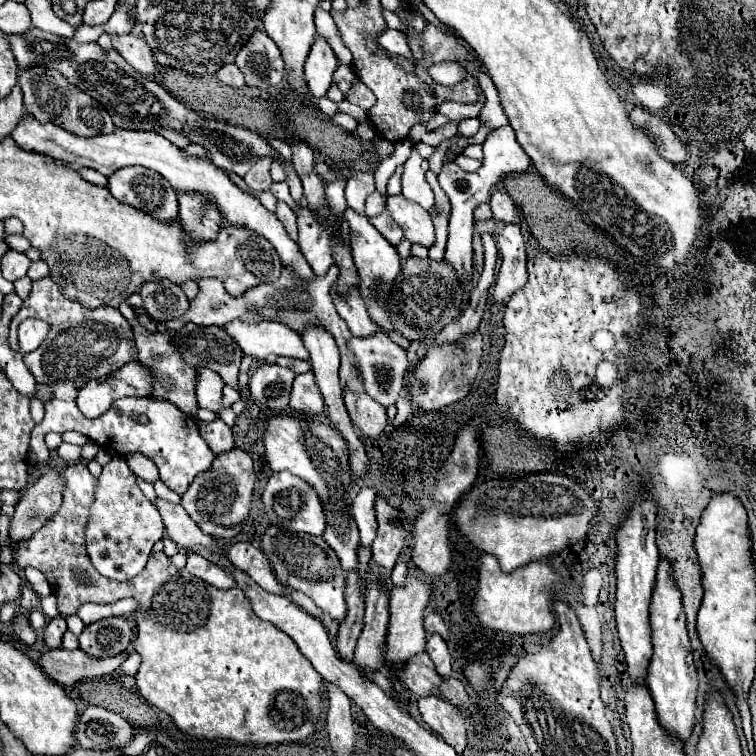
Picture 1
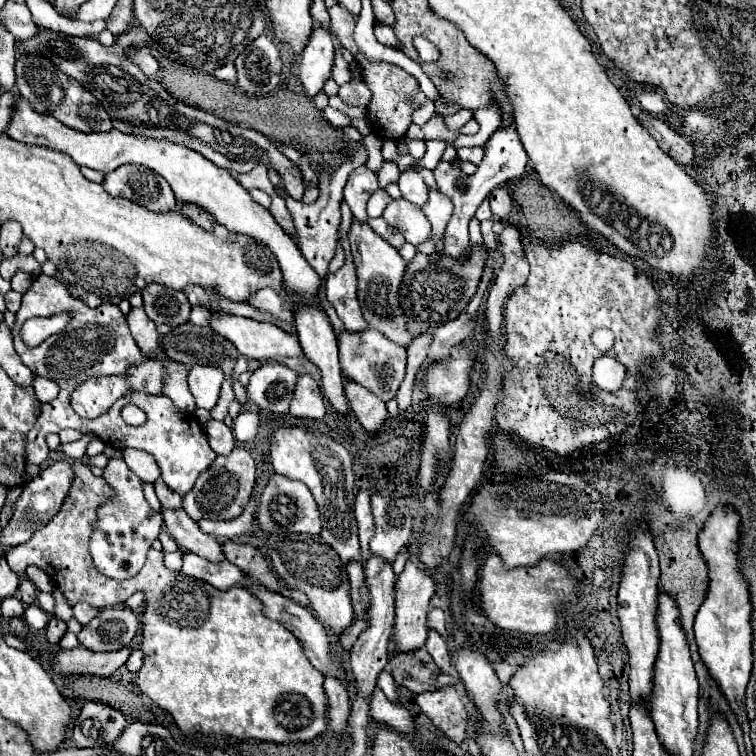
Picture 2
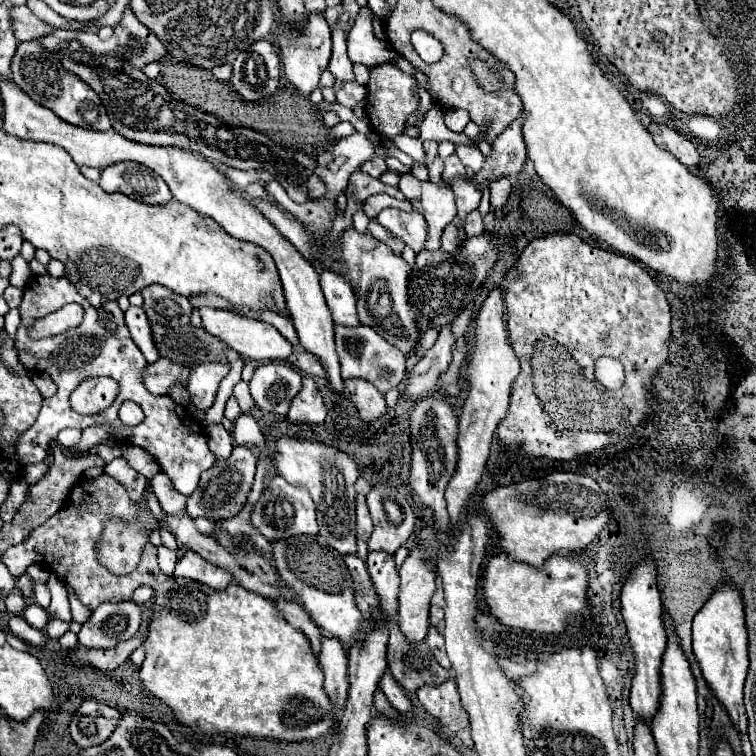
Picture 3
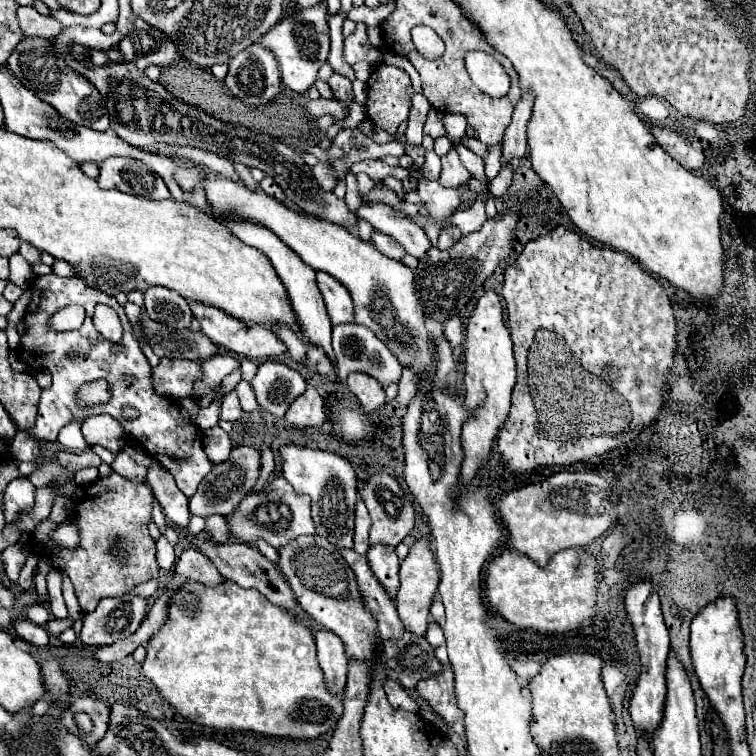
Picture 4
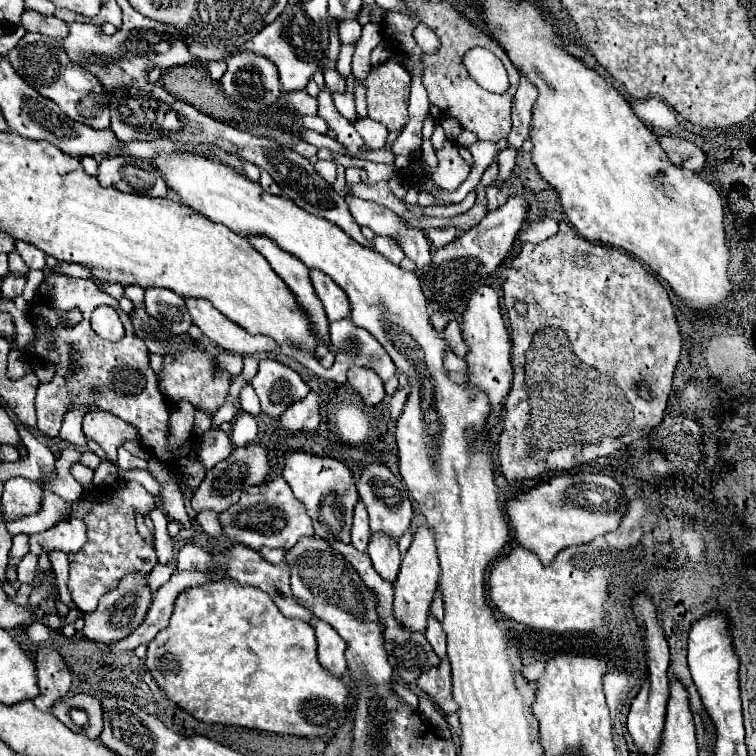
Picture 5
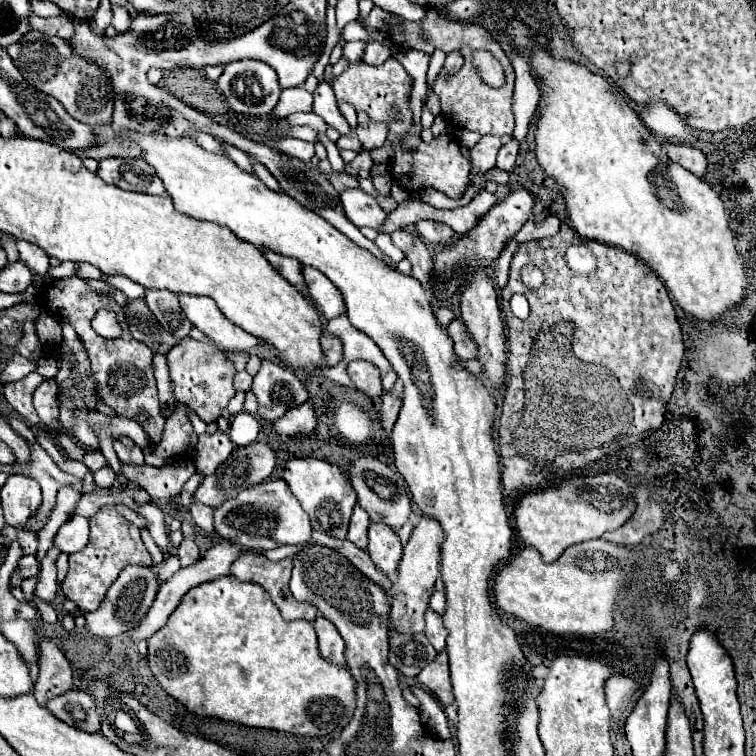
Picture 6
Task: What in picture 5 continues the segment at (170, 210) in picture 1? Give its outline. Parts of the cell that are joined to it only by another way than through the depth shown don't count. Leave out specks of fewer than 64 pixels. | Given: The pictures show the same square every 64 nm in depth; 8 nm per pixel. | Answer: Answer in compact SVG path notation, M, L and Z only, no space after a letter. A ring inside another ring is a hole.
M108 156L100 162L98 182L102 186L112 186L122 192L146 194L146 196L168 196L168 186L160 172L150 166L150 162L134 156Z

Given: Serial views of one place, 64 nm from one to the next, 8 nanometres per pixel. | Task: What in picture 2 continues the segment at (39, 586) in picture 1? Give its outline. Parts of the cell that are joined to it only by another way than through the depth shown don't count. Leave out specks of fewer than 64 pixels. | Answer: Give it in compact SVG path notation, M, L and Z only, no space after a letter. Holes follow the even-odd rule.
M28 566L28 568L26 568L26 578L32 580L38 590L42 590L42 592L52 592L52 582L50 582L50 578L48 578L40 568Z

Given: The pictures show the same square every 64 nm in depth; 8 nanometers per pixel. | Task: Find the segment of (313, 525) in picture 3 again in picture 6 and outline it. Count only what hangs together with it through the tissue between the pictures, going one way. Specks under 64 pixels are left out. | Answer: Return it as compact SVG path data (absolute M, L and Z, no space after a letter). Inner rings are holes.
M266 480L238 494L238 498L224 502L214 512L216 532L248 550L270 550L284 544L306 544L312 538L312 524L296 496L284 480Z

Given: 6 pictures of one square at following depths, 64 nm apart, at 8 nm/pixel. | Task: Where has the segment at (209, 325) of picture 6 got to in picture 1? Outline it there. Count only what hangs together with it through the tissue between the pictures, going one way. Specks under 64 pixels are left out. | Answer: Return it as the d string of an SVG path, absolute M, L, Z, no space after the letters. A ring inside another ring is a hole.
M232 322L224 326L228 334L240 344L242 352L256 358L266 360L270 356L288 356L310 360L308 350L304 348L300 332L276 324L276 322L260 322L260 324L246 324L246 322Z

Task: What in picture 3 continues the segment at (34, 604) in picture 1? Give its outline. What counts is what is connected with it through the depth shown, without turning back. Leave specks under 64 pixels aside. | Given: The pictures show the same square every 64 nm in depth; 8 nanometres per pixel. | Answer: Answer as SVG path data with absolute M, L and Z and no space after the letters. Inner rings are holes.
M22 574L22 576L18 578L16 586L20 588L20 592L22 592L26 598L32 598L32 594L34 594L34 582L32 582L32 578L30 578L28 574Z

